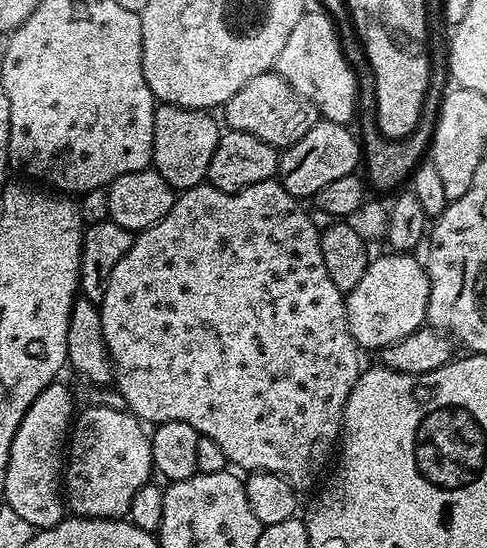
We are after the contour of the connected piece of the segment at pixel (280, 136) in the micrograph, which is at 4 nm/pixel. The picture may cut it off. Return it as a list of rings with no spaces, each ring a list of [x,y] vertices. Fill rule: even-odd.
[[[275,72],[246,80],[246,84],[242,84],[242,88],[238,88],[238,92],[224,103],[222,113],[227,129],[258,136],[258,140],[277,148],[287,148],[302,140],[302,136],[321,121],[320,111],[311,102],[293,94],[290,84],[286,84],[281,74]]]

